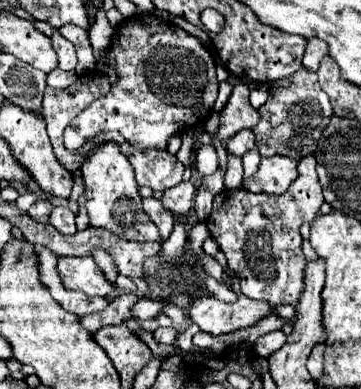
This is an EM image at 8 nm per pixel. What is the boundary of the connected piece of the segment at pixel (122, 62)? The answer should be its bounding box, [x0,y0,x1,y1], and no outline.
[64,20,218,152]

